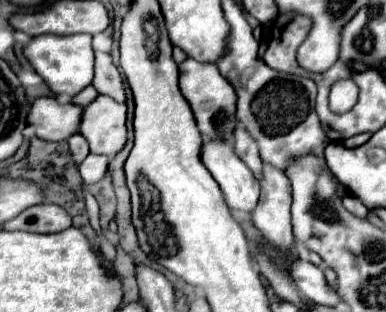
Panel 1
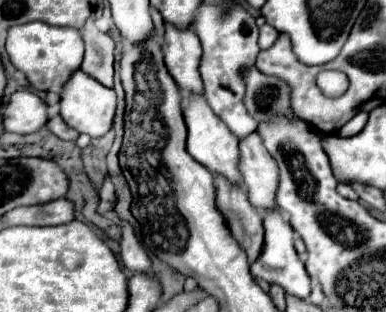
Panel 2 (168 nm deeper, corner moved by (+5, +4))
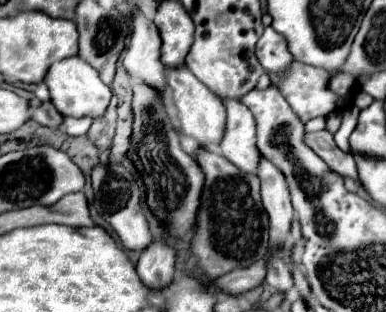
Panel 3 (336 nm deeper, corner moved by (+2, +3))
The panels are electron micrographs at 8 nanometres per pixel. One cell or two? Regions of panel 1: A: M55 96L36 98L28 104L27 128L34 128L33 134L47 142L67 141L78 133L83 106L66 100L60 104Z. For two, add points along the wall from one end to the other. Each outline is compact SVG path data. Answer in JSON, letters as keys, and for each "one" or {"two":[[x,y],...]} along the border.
{"A":"one"}

